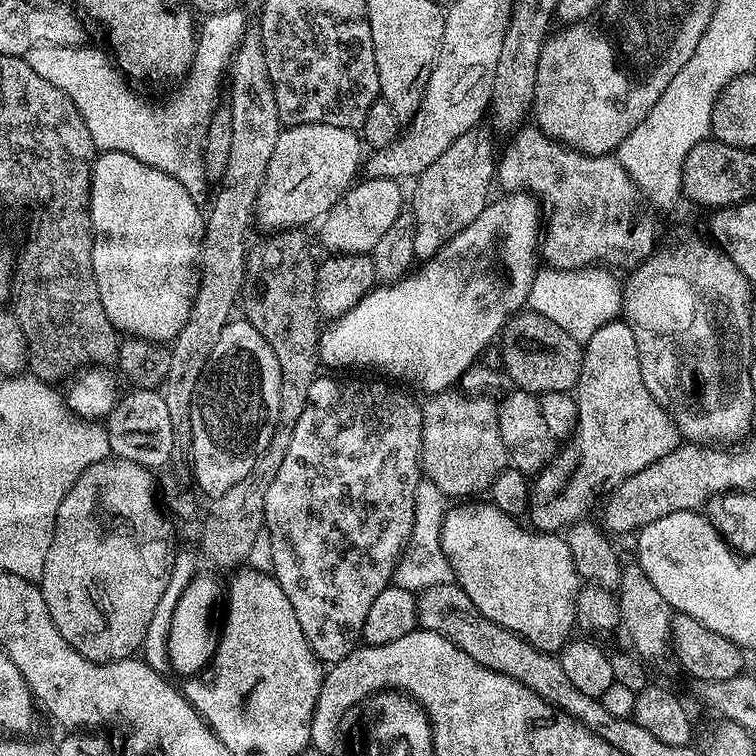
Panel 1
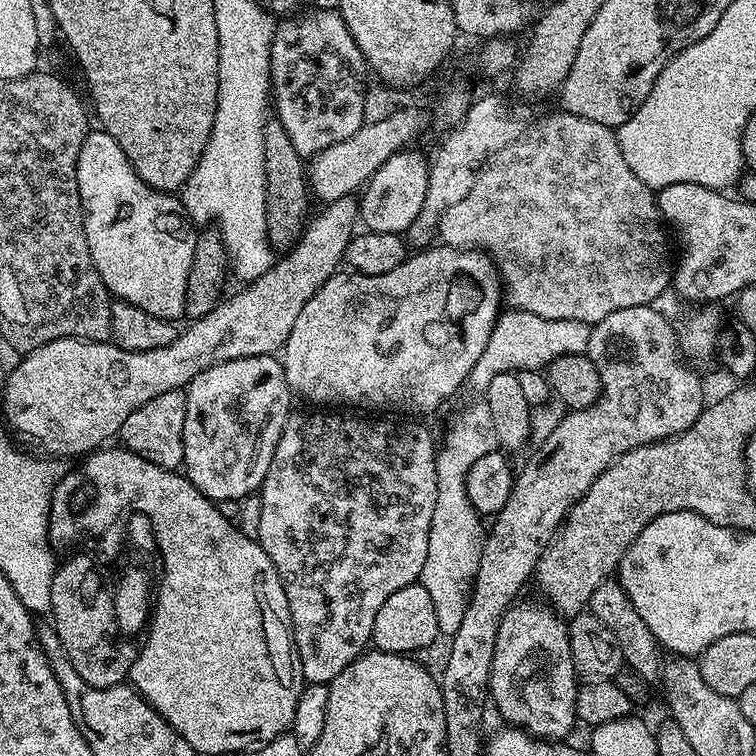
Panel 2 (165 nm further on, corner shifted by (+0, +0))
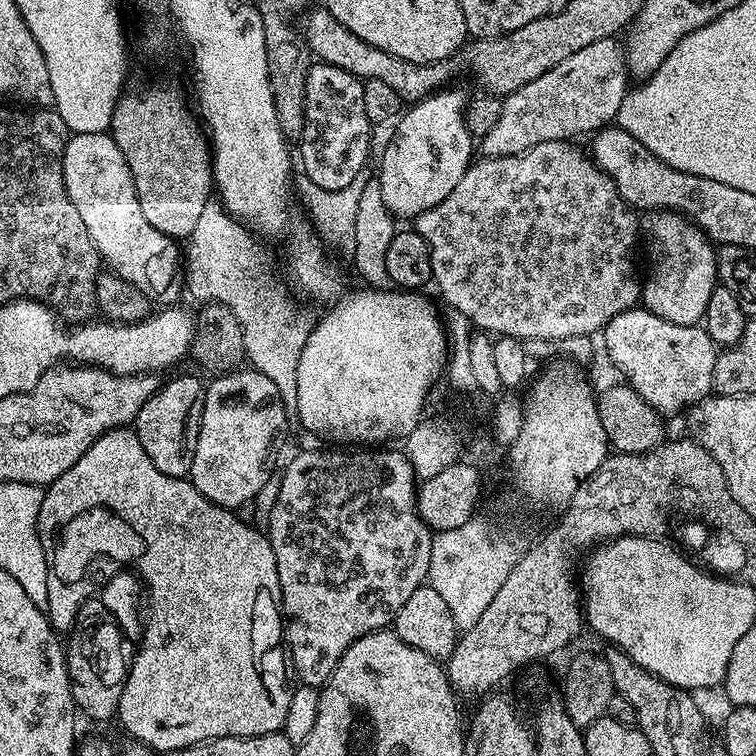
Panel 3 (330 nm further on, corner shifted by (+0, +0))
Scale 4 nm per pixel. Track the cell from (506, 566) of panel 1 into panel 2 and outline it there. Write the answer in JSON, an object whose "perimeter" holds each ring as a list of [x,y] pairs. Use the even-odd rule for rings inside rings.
{"perimeter":[[[523,600],[513,603],[500,619],[492,676],[488,680],[490,700],[509,725],[523,728],[530,736],[560,742],[578,724],[578,673],[570,650],[568,626],[565,617],[547,603]]]}

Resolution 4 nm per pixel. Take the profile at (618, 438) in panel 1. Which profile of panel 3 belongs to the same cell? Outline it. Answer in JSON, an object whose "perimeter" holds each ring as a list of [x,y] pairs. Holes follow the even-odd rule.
{"perimeter":[[[637,306],[610,318],[610,322],[602,329],[604,348],[612,359],[612,364],[621,372],[626,384],[633,388],[652,408],[660,414],[680,412],[699,404],[712,392],[714,378],[714,362],[718,355],[716,344],[706,334],[703,326],[694,324],[675,324],[666,322],[666,318],[658,318],[658,314]]]}

